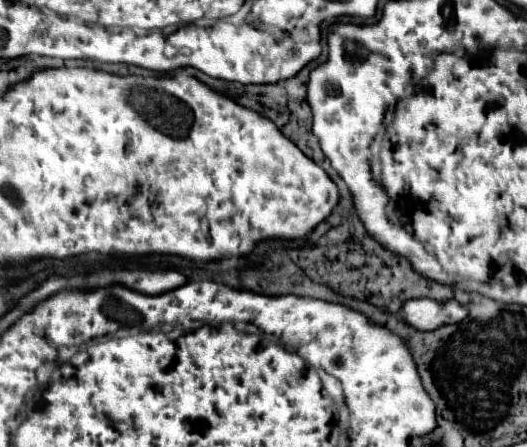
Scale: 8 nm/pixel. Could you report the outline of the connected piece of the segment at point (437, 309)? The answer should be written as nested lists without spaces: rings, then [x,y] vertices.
[[[422,298],[422,300],[410,300],[404,302],[400,308],[400,316],[402,320],[422,332],[430,332],[440,328],[442,324],[456,324],[460,320],[464,320],[468,314],[468,310],[454,302],[436,302],[430,298]]]

